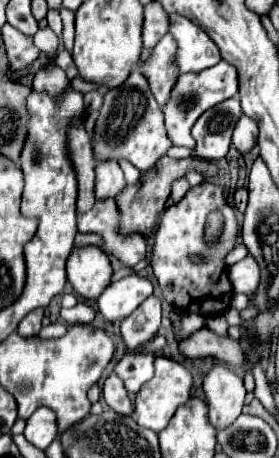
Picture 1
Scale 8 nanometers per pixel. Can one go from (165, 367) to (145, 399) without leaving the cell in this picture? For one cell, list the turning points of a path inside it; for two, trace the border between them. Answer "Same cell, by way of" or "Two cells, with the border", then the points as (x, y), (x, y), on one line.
Same cell, by way of (162, 387)

